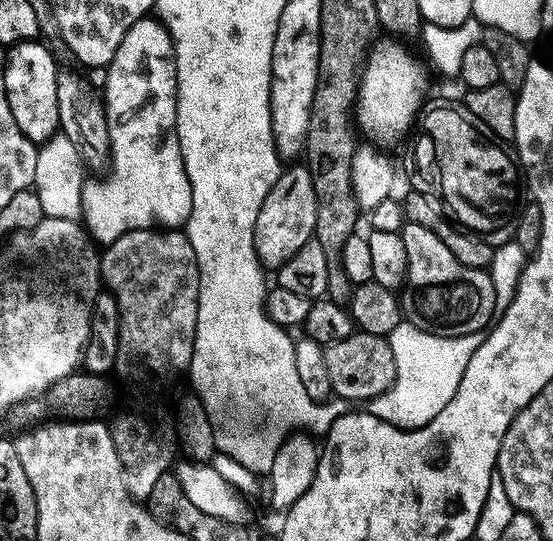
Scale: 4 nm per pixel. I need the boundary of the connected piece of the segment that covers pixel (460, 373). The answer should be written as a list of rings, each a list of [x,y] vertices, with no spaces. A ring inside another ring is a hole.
[[[402,321],[389,336],[395,357],[394,385],[369,403],[372,415],[404,429],[424,427],[437,413],[441,413],[441,409],[445,409],[445,405],[449,405],[453,393],[457,393],[457,385],[461,385],[461,377],[465,377],[469,357],[477,353],[484,340],[482,334],[437,335],[411,323]]]

